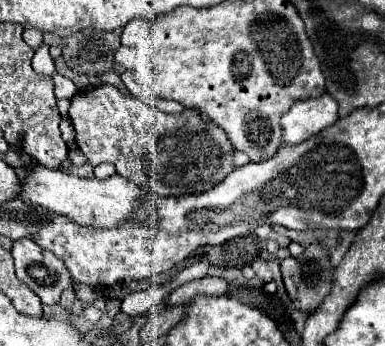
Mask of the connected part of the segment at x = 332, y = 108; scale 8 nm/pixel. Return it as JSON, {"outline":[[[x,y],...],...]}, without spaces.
{"outline":[[[323,93],[315,99],[297,101],[283,117],[281,127],[285,133],[285,143],[297,145],[311,139],[319,131],[331,127],[339,119],[339,105],[333,97]]]}

